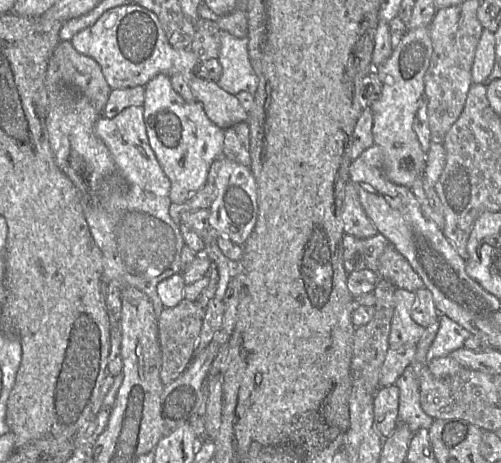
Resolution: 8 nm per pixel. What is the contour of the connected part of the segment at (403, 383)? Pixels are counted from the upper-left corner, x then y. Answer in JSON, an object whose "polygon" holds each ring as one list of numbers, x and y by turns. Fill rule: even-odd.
{"polygon":[[414,361,405,368,394,384,399,389,398,424,407,424,413,433,419,429,429,429,434,419,421,407,419,381,415,374]]}

